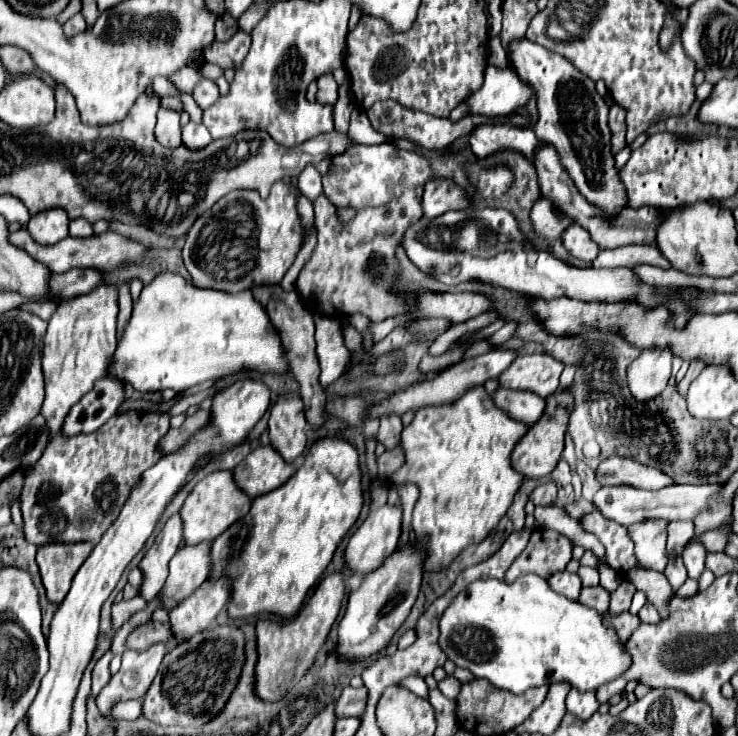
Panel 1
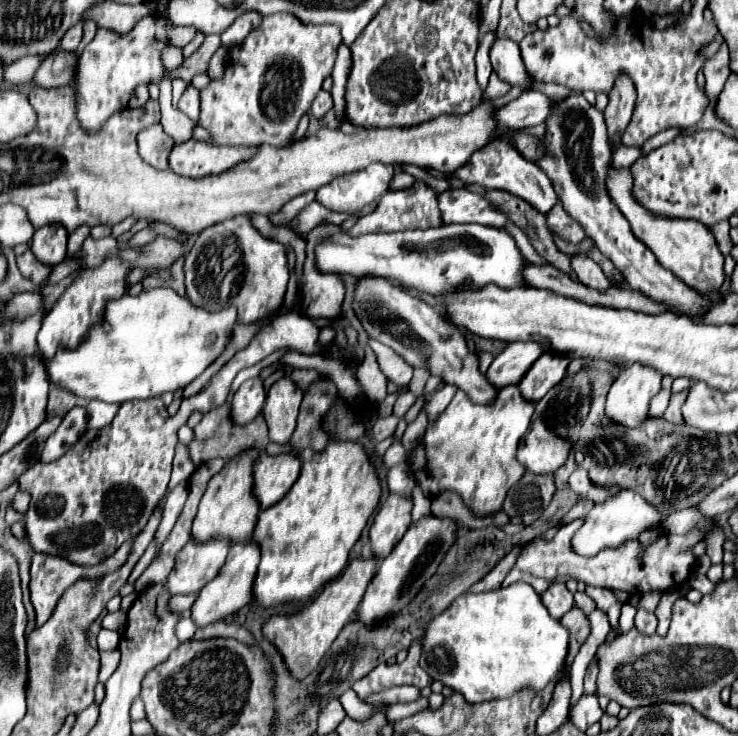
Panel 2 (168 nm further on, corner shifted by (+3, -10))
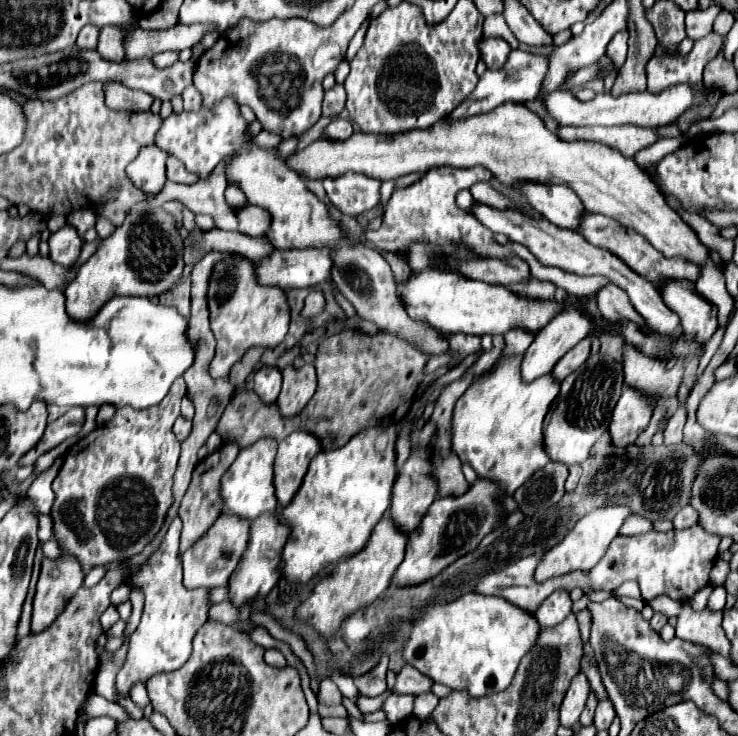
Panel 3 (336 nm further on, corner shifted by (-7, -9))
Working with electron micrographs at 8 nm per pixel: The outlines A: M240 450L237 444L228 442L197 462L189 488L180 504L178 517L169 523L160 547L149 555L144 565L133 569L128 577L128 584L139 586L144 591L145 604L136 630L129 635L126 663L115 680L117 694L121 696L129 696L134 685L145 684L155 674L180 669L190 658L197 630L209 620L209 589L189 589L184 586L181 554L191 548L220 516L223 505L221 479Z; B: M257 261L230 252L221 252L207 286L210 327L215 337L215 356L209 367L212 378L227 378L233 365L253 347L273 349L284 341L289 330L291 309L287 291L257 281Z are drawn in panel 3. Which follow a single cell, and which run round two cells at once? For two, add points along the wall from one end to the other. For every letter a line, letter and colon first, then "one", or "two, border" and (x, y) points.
A: two, border (178, 516), (182, 522), (178, 539), (178, 553), (180, 555)
B: one

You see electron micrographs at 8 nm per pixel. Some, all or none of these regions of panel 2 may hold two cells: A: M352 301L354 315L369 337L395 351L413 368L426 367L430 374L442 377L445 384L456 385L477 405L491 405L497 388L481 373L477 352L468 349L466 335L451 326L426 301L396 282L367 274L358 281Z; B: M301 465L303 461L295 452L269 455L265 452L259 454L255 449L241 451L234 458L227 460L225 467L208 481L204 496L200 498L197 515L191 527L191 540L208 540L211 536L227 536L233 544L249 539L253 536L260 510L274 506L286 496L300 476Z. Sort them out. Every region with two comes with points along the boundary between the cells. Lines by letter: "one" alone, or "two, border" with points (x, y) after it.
A: one
B: two, border (259, 454), (252, 465), (252, 491), (261, 509)

